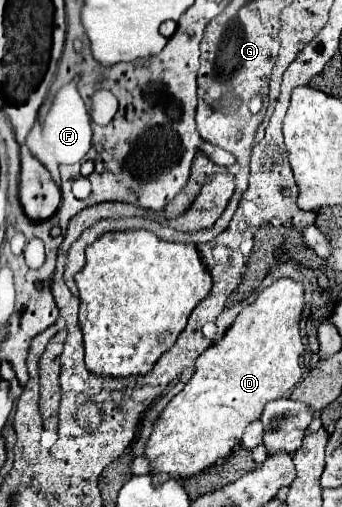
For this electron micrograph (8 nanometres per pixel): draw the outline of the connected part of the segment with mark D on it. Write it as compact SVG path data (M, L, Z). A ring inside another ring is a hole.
M278 278L274 284L264 288L258 298L246 306L234 324L226 330L226 334L216 340L202 356L196 360L196 372L192 380L184 386L180 394L176 394L160 418L154 424L152 436L146 442L144 456L152 464L152 476L156 482L164 482L168 478L186 478L200 474L210 468L218 458L226 458L234 446L242 442L244 428L260 420L264 406L272 400L278 400L288 394L292 386L296 386L304 374L304 344L300 336L300 320L304 308L304 286L302 282L290 278Z

